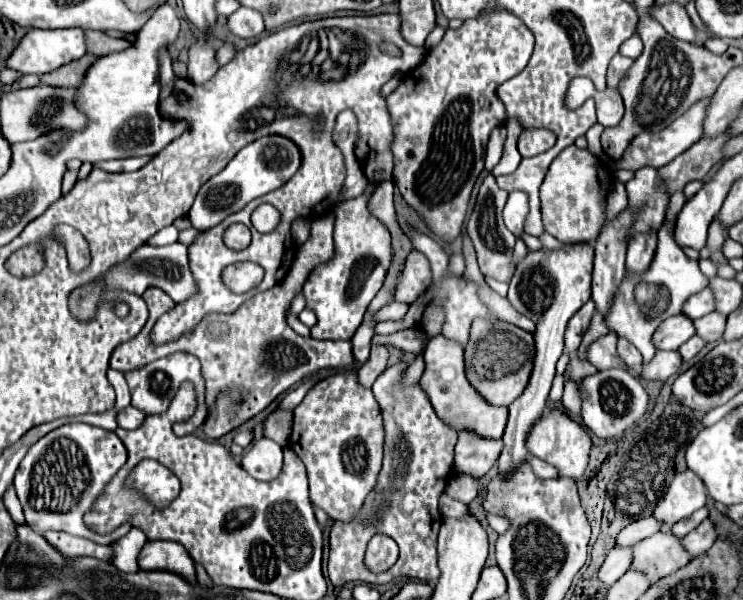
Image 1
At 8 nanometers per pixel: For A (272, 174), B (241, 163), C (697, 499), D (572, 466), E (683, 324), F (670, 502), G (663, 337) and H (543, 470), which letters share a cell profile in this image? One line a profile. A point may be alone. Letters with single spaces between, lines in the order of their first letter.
A B
C F
D
E G
H

